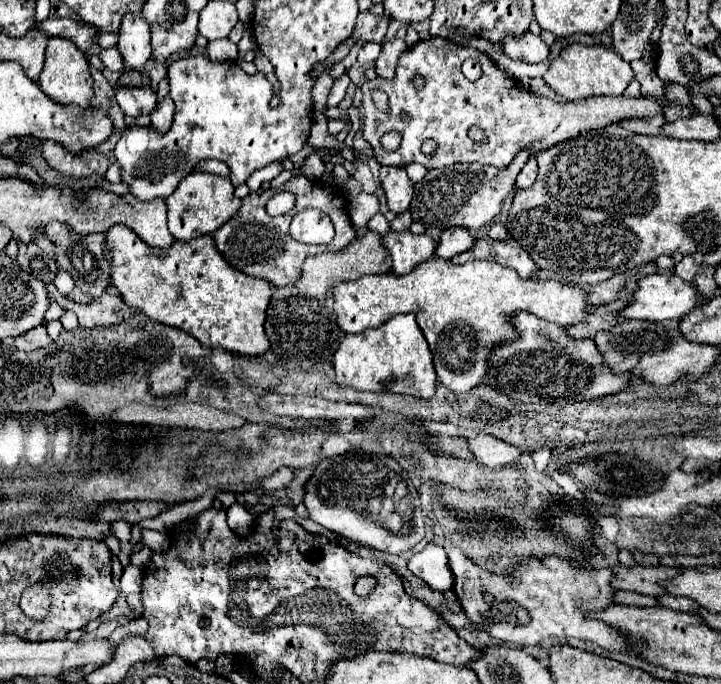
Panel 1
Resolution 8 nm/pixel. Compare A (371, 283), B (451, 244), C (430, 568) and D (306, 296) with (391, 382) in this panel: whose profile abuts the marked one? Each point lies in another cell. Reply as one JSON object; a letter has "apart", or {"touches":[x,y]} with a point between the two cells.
{"A":{"touches":[419,327]},"B":"apart","C":"apart","D":{"touches":[337,348]}}

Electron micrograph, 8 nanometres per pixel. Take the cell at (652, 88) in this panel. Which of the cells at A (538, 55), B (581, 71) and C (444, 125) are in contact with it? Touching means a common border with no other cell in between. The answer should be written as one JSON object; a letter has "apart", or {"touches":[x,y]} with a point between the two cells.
{"A":"apart","B":{"touches":[632,70]},"C":{"touches":[653,95]}}

